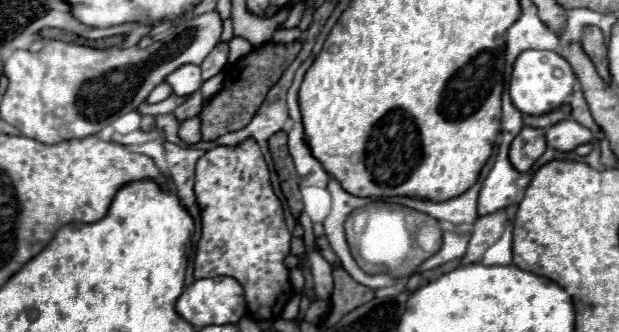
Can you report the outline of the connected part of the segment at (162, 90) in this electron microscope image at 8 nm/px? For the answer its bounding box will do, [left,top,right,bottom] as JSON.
[146,83,172,105]

